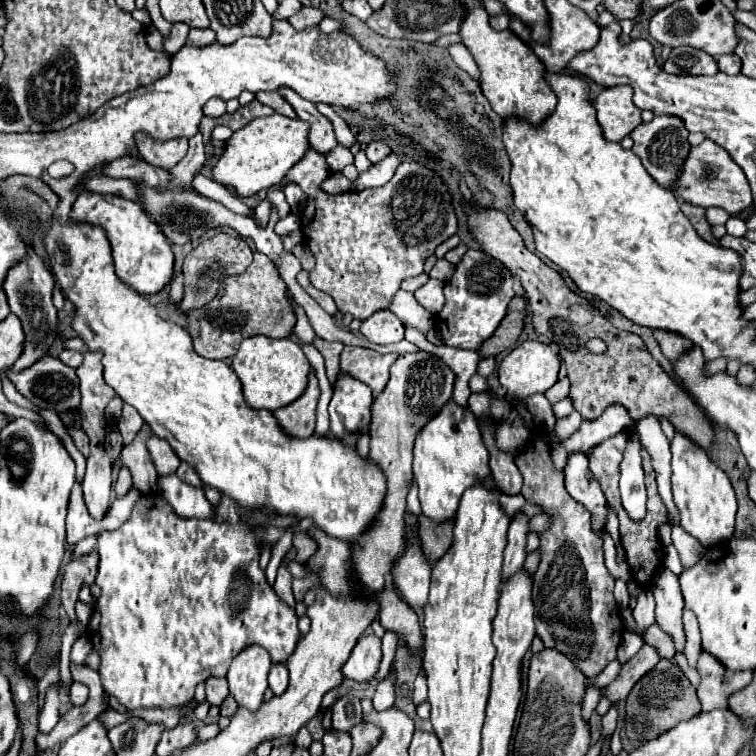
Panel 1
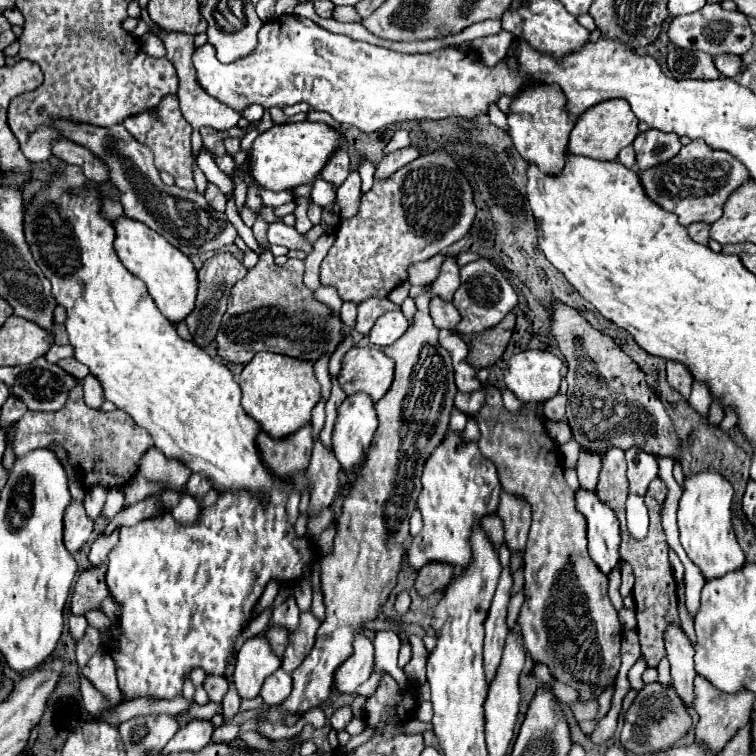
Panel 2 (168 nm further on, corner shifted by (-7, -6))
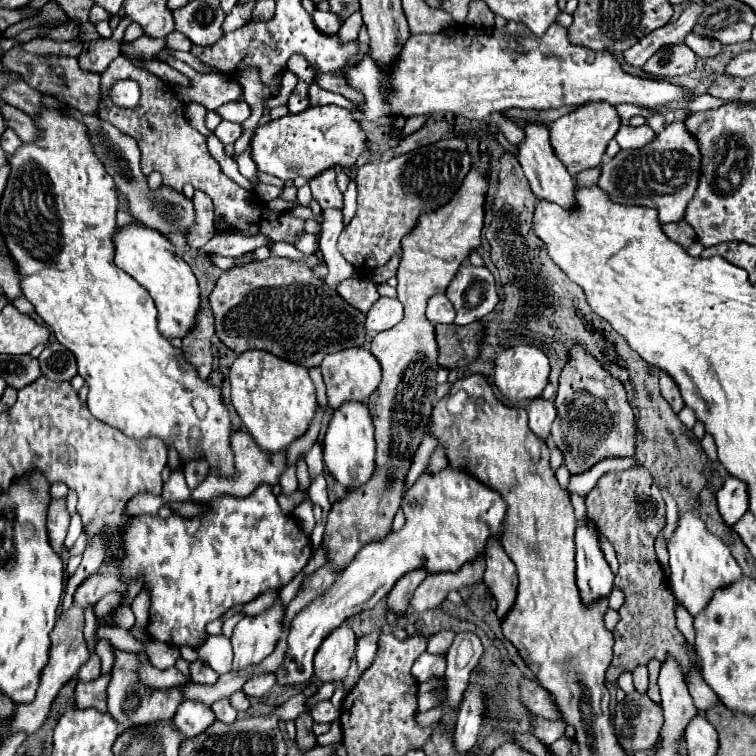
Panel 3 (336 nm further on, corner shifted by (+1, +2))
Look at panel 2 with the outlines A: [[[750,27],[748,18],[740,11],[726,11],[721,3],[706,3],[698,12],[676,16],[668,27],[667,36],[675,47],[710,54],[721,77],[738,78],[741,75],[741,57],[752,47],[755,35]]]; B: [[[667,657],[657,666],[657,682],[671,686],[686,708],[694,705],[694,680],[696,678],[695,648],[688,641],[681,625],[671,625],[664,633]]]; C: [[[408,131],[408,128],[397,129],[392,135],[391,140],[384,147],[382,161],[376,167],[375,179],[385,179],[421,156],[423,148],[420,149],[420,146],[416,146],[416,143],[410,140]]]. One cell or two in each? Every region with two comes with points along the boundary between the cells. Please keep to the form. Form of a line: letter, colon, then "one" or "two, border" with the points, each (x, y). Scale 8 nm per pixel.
A: two, border (713, 57), (716, 54), (724, 53), (731, 53), (740, 57)
B: two, border (667, 657), (670, 671), (671, 685)
C: two, border (413, 143), (398, 149), (384, 153)

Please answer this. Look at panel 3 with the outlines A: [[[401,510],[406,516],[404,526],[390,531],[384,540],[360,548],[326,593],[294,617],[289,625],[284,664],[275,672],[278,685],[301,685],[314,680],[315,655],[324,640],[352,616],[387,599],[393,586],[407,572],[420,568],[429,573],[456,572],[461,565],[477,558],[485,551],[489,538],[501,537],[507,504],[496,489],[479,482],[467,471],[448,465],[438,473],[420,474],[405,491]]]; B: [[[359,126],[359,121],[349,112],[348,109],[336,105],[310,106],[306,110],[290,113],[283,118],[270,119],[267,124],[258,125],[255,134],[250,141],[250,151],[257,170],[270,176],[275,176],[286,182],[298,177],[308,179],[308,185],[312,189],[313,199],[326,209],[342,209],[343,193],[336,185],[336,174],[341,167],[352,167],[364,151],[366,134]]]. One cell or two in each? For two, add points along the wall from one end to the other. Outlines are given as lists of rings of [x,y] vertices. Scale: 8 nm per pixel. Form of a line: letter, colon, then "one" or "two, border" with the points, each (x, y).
A: one
B: two, border (338, 168), (332, 166), (309, 181)

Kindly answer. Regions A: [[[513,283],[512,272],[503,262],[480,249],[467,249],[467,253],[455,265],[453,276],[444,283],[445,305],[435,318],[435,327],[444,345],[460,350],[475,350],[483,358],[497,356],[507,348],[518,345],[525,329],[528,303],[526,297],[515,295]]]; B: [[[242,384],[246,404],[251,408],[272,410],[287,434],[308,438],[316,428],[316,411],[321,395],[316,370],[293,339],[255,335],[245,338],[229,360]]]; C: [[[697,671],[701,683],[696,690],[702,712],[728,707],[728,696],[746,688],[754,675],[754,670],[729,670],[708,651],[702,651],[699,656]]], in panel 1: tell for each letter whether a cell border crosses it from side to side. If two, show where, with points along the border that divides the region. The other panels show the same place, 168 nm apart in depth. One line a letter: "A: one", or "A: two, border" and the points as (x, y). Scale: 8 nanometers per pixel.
A: two, border (515, 296), (508, 303), (504, 318), (492, 335), (480, 347), (479, 351)
B: two, border (312, 369), (307, 375), (307, 382), (303, 391), (293, 401), (273, 410)
C: one

